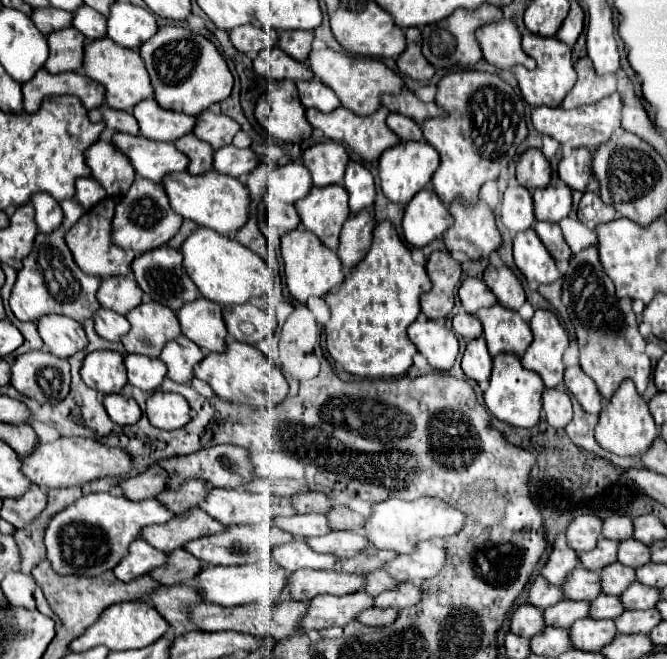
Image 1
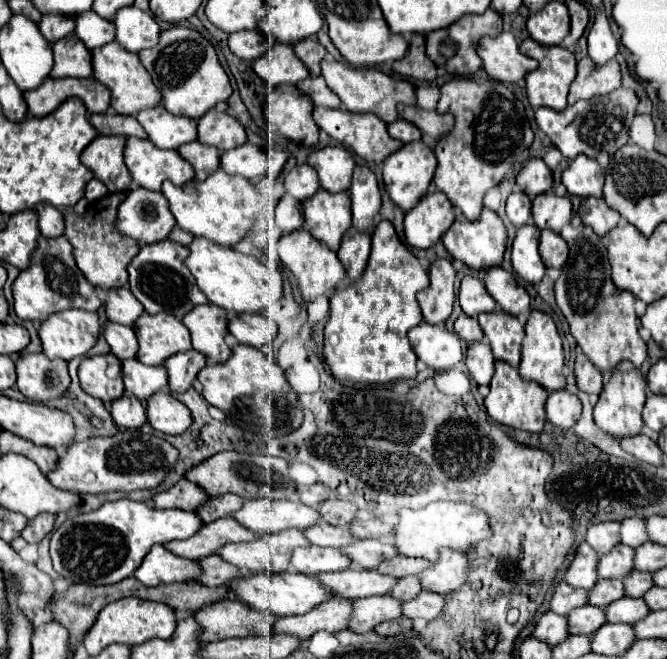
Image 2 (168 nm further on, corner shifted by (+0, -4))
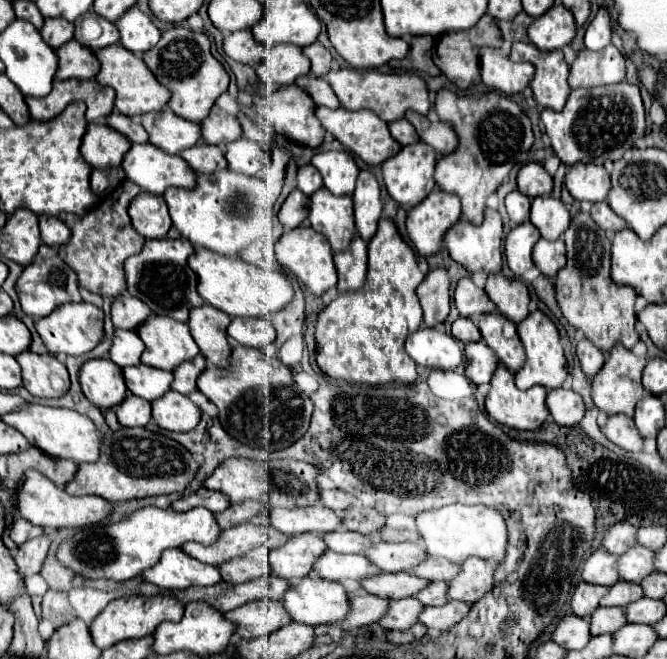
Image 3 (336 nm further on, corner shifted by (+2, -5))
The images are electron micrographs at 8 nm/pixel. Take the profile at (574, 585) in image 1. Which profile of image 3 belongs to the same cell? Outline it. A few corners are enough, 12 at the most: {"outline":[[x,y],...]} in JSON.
{"outline":[[620,580],[600,606],[628,606],[644,596],[642,586]]}

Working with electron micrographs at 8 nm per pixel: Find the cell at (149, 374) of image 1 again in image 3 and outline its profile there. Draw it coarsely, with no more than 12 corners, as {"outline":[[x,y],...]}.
{"outline":[[146,364],[126,366],[128,390],[148,402],[162,398],[172,372]]}

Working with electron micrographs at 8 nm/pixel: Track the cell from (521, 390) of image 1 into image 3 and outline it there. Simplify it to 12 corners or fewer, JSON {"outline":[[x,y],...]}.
{"outline":[[496,368],[486,412],[514,430],[548,418],[546,388],[518,390],[514,374]]}

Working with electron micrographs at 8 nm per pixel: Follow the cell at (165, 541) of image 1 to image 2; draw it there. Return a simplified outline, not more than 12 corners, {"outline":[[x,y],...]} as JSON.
{"outline":[[232,517],[200,527],[194,537],[168,541],[174,555],[198,561],[220,545],[254,541],[258,535]]}

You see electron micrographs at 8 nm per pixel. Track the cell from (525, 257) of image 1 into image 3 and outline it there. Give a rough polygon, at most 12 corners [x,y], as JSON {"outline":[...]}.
{"outline":[[522,222],[508,232],[508,266],[522,276],[534,266],[536,226]]}

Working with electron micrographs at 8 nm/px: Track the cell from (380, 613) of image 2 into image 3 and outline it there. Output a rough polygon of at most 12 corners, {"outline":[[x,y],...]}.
{"outline":[[416,598],[392,600],[388,630],[408,630],[418,622],[424,604]]}

